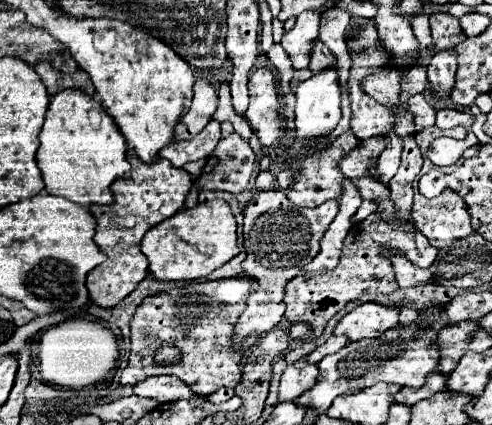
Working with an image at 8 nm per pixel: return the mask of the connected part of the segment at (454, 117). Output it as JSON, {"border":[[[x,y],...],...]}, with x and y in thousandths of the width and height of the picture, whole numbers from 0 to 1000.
{"border":[[[894,256],[890,266],[886,266],[886,299],[894,299],[894,304],[919,304],[919,299],[931,299],[931,294],[939,294],[939,299],[947,299],[951,308],[955,308],[955,299],[959,299],[959,271],[955,266],[943,266],[943,261],[923,261],[923,256]]]}

